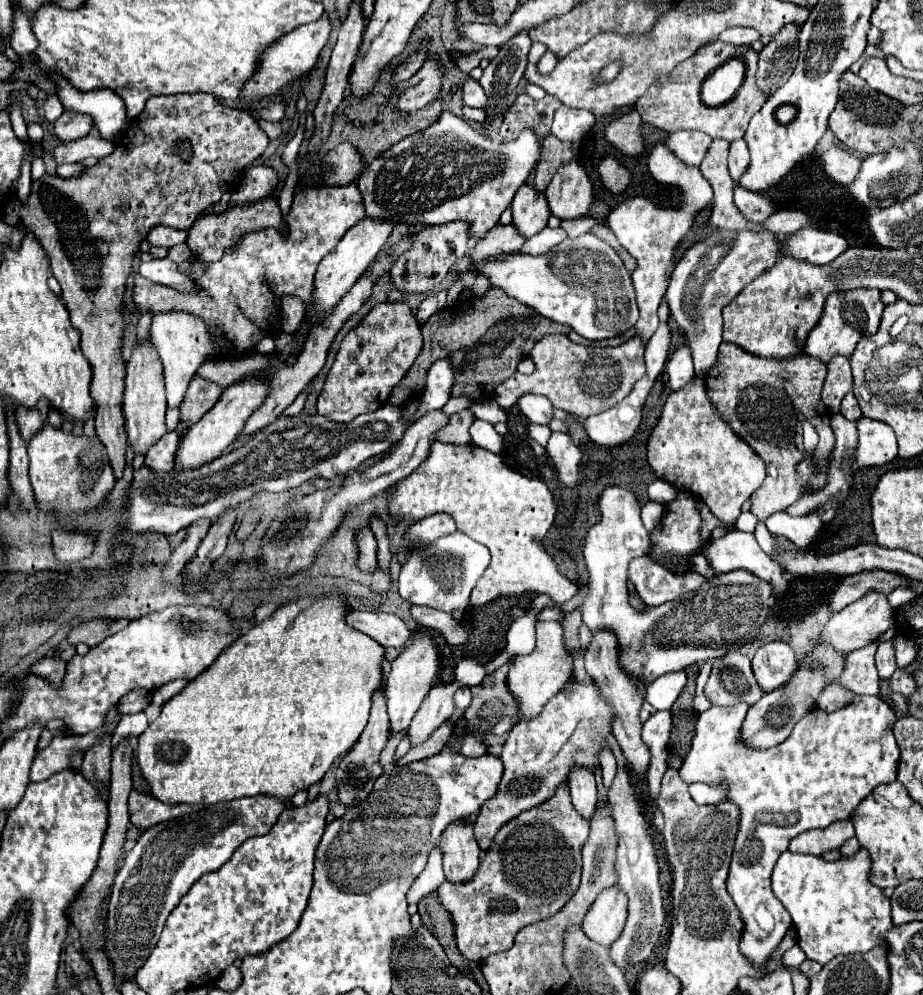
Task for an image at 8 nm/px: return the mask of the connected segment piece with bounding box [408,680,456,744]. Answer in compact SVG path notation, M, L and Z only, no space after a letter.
M436 680L424 698L420 710L412 718L412 724L408 728L410 742L418 744L424 742L440 724L444 724L452 712L454 712L454 692L456 686L450 682Z

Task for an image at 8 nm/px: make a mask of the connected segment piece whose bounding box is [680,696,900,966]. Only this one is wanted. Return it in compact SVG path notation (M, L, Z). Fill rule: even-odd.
M856 696L850 706L830 714L814 708L794 726L792 734L782 744L772 746L768 750L748 748L748 744L740 740L740 728L748 708L750 706L744 702L730 706L710 706L706 712L698 716L692 748L684 758L680 778L684 782L706 782L706 784L718 784L720 780L724 780L728 784L728 798L740 806L742 818L734 844L726 888L744 922L740 950L754 966L764 966L774 948L784 938L786 930L792 926L788 910L784 908L784 904L780 904L780 900L774 896L770 888L770 876L776 860L780 858L782 852L788 850L790 840L796 838L798 834L812 828L824 828L836 820L848 820L856 810L856 806L878 784L894 782L900 750L892 734L896 716L892 708L878 696Z

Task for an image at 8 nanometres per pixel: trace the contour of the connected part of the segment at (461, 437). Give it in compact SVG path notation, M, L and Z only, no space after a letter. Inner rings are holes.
M462 410L458 414L448 416L448 424L436 432L436 440L448 444L470 444L470 424L474 422L474 414L470 410Z

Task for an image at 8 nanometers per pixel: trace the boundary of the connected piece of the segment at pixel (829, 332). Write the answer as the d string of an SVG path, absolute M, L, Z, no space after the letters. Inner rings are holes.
M858 288L858 290L848 290L848 292L832 292L832 296L828 296L824 304L824 316L820 318L816 328L812 328L812 332L808 334L804 352L822 362L830 362L834 354L850 356L854 352L856 342L862 336L874 334L878 330L882 310L884 310L884 304L880 300L880 290Z

